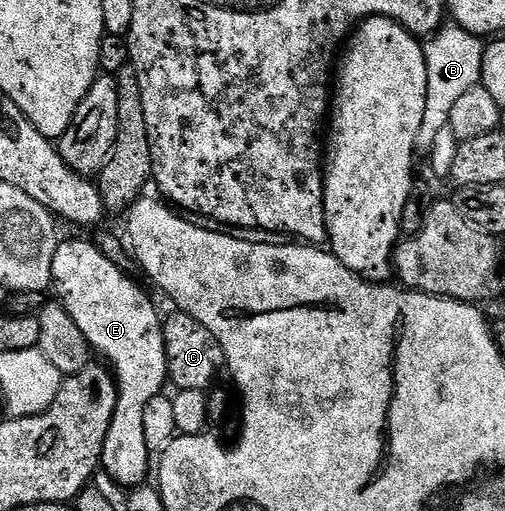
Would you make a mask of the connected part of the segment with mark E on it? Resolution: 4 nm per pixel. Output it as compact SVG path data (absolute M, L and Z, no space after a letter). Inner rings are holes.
M66 240L59 243L56 258L52 262L52 288L58 291L57 299L72 314L72 322L80 326L80 334L90 344L95 353L103 356L101 359L112 369L114 379L118 382L118 397L116 410L112 414L112 422L108 426L108 438L104 438L101 471L107 472L118 484L123 484L126 490L133 490L147 483L146 475L151 475L152 454L148 450L148 442L144 442L144 410L152 398L163 395L167 387L166 347L162 333L163 317L158 316L150 296L138 284L133 284L126 277L127 273L106 257L97 246L86 240Z

